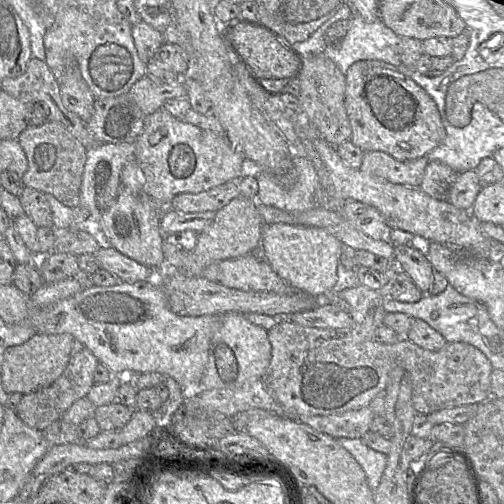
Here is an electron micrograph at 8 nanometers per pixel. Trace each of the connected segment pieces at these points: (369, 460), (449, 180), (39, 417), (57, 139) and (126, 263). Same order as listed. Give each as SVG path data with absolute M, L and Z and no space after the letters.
M339 438L337 441L359 463L365 472L369 488L375 491L385 471L388 455L371 449L362 438Z
M430 161L419 189L437 200L446 200L458 172L440 161Z
M75 340L69 363L64 372L49 386L23 394L15 409L16 414L29 427L44 431L53 422L61 419L75 401L88 395L94 385L93 375L98 364L99 360L95 355L84 344Z
M59 122L28 126L18 138L25 152L28 168L21 176L25 187L53 195L72 209L80 206L80 188L87 159L87 149Z
M112 246L100 247L93 255L100 263L101 269L115 275L122 282L135 283L153 279L157 270L138 263Z

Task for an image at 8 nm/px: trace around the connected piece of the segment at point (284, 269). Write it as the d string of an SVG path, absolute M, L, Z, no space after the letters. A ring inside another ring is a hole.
M273 223L263 226L261 254L271 268L293 288L322 297L324 293L333 291L337 282L342 244L323 228Z

